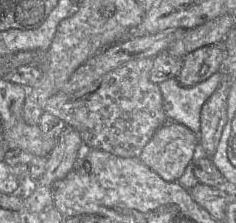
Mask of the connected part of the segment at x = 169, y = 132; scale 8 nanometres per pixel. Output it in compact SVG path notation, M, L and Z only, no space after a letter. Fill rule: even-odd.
M166 121L144 146L139 158L163 180L174 182L199 149L198 134L183 124Z

